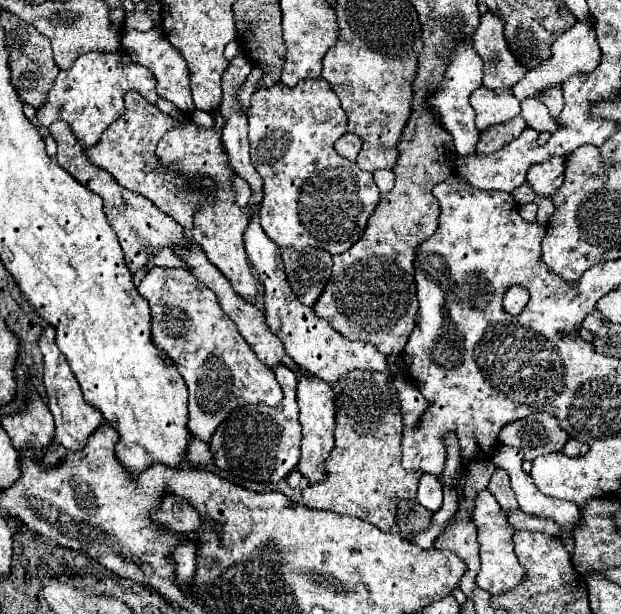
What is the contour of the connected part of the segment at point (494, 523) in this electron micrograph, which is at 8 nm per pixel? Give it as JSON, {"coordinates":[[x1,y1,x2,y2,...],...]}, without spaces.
{"coordinates":[[481,491,477,495,477,507,473,513,473,523,477,525,479,533,479,545,481,545,481,571,477,575,477,585,481,589,487,589,491,595,499,595,503,591,509,591,523,583,523,567,519,565,519,559,513,551,513,533,515,529,507,523,505,515,499,511,499,503,489,491]]}

